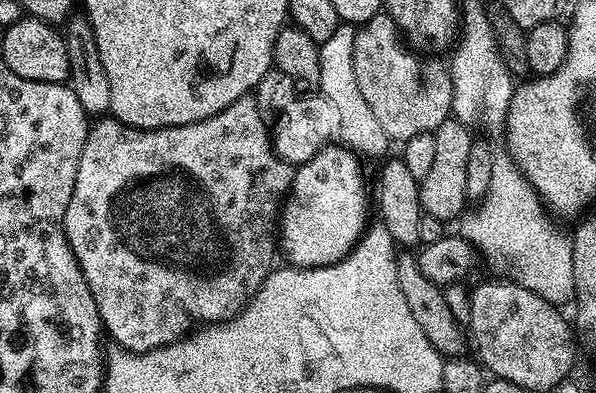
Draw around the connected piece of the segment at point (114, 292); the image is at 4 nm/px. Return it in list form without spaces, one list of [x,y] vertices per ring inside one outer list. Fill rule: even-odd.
[[[249,95],[240,97],[235,103],[231,103],[231,107],[202,121],[162,129],[136,129],[118,121],[112,115],[94,120],[83,143],[83,155],[79,155],[79,171],[75,175],[71,203],[67,203],[65,237],[87,279],[87,287],[91,287],[91,295],[101,316],[104,332],[108,336],[110,333],[113,336],[112,340],[122,349],[130,349],[132,353],[146,353],[180,340],[198,323],[229,321],[241,312],[274,268],[273,249],[275,253],[279,214],[287,194],[293,188],[294,172],[294,166],[285,161],[274,149],[270,126],[262,117],[256,100]]]

